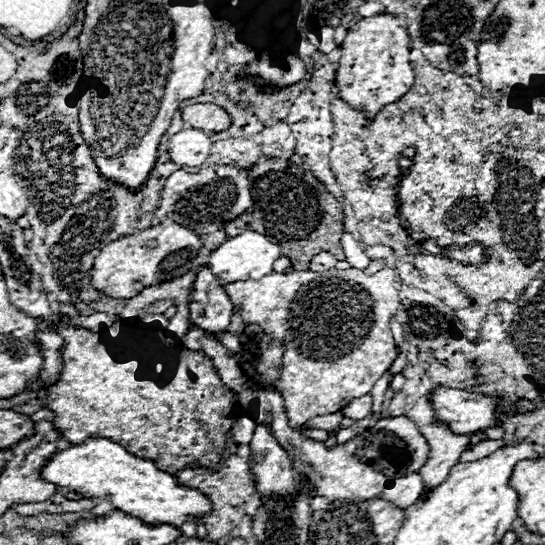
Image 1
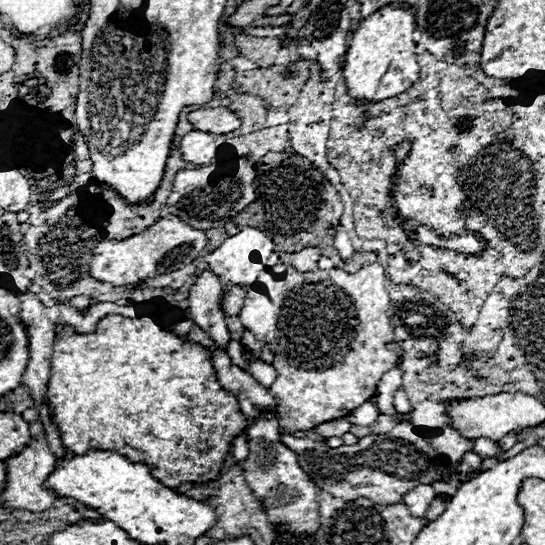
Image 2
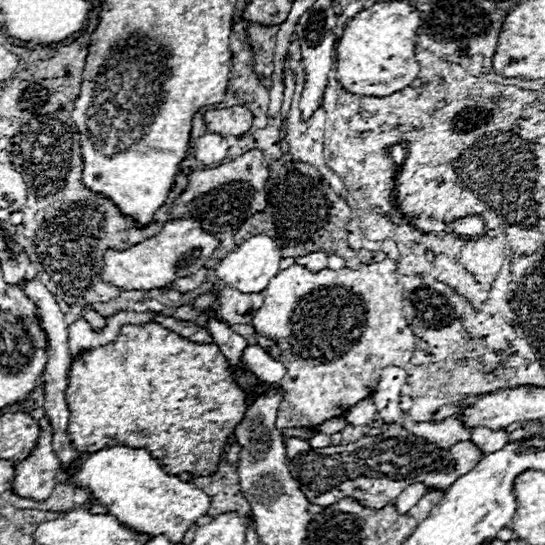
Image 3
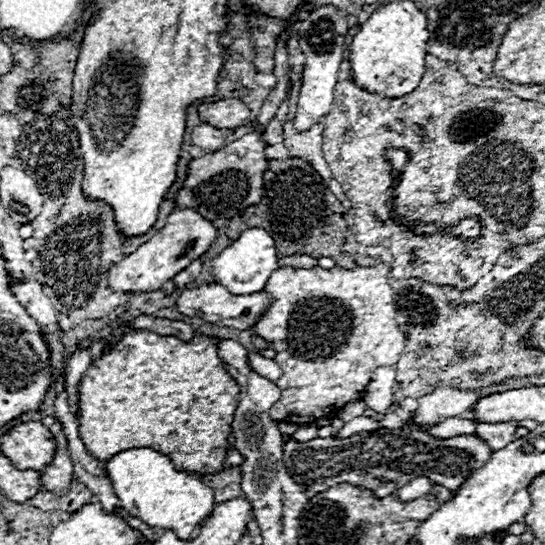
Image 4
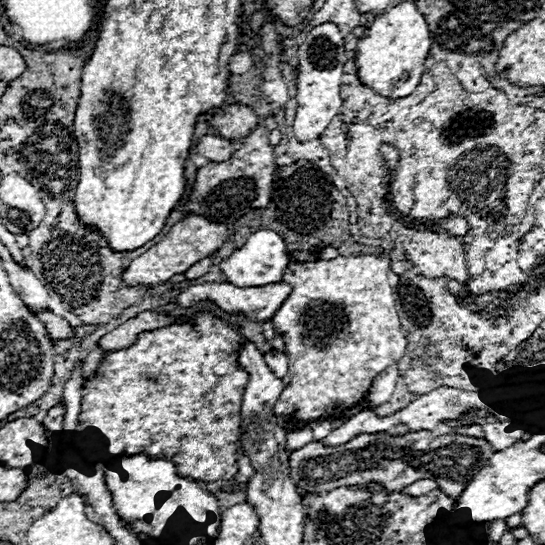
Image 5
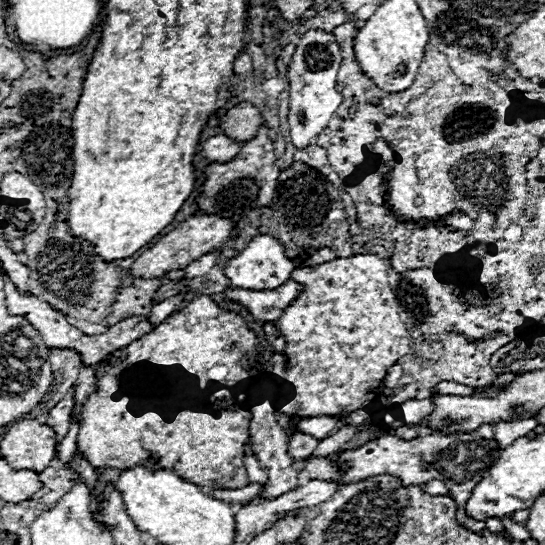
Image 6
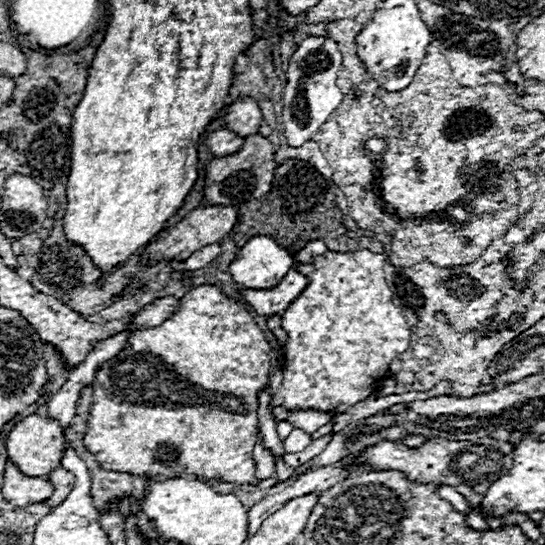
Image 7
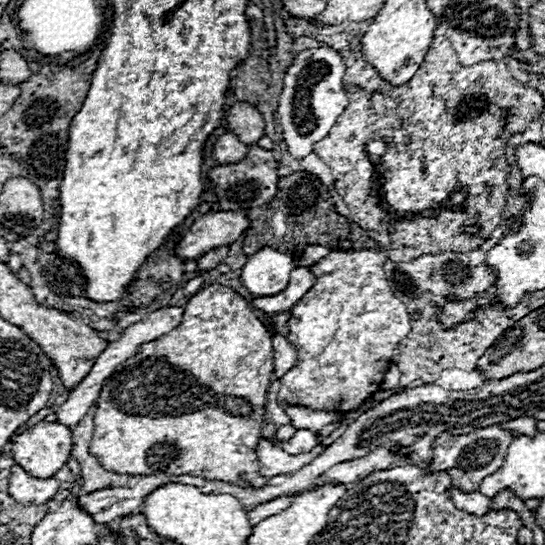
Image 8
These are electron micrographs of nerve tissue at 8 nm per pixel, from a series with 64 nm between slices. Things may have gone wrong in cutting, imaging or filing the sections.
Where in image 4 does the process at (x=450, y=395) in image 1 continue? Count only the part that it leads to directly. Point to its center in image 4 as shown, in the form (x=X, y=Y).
(x=537, y=403)

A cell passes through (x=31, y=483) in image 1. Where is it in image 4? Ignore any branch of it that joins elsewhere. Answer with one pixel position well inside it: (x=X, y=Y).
(x=57, y=478)

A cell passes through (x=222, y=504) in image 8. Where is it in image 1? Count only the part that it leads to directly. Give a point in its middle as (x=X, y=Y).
(x=97, y=468)

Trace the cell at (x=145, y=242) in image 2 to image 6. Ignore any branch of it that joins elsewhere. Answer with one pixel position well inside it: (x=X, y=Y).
(x=201, y=234)

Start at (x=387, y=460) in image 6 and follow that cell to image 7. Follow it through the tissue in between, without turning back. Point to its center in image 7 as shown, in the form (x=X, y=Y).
(x=470, y=467)

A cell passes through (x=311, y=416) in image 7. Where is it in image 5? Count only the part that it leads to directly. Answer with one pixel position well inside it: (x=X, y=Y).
(x=322, y=429)

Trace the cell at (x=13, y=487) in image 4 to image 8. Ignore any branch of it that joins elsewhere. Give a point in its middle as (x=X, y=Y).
(x=30, y=492)

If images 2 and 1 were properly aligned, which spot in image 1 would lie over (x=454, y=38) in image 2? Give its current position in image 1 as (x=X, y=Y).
(x=452, y=46)

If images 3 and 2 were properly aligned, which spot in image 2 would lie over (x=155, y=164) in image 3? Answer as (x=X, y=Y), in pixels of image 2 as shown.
(x=152, y=164)

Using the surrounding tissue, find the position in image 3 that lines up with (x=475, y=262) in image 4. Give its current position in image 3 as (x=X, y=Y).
(x=479, y=256)

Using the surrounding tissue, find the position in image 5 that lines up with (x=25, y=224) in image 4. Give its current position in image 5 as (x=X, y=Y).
(x=23, y=230)

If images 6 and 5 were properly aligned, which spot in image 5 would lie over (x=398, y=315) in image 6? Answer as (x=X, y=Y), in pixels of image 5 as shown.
(x=396, y=314)

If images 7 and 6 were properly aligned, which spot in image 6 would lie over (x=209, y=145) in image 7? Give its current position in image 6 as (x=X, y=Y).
(x=213, y=151)

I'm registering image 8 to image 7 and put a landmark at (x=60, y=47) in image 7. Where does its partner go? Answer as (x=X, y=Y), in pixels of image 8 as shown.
(x=62, y=54)

